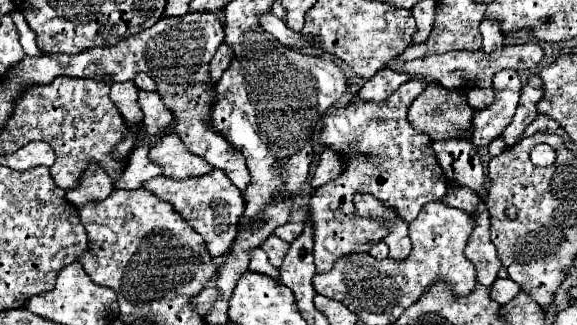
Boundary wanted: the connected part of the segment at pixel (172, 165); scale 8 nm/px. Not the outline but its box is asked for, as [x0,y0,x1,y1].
[150,132,212,178]

